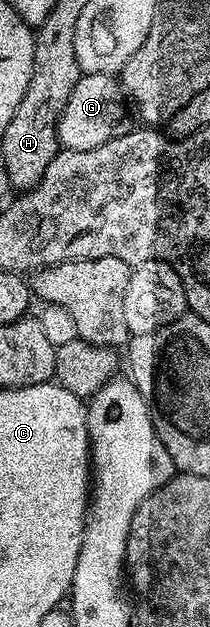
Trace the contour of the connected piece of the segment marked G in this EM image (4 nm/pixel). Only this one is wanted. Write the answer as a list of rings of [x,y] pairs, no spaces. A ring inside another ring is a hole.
[[[83,74],[69,92],[69,100],[65,100],[65,108],[61,112],[59,123],[55,125],[55,135],[59,137],[60,147],[73,152],[89,152],[89,148],[105,144],[120,129],[123,106],[125,107],[125,95],[116,75]]]

